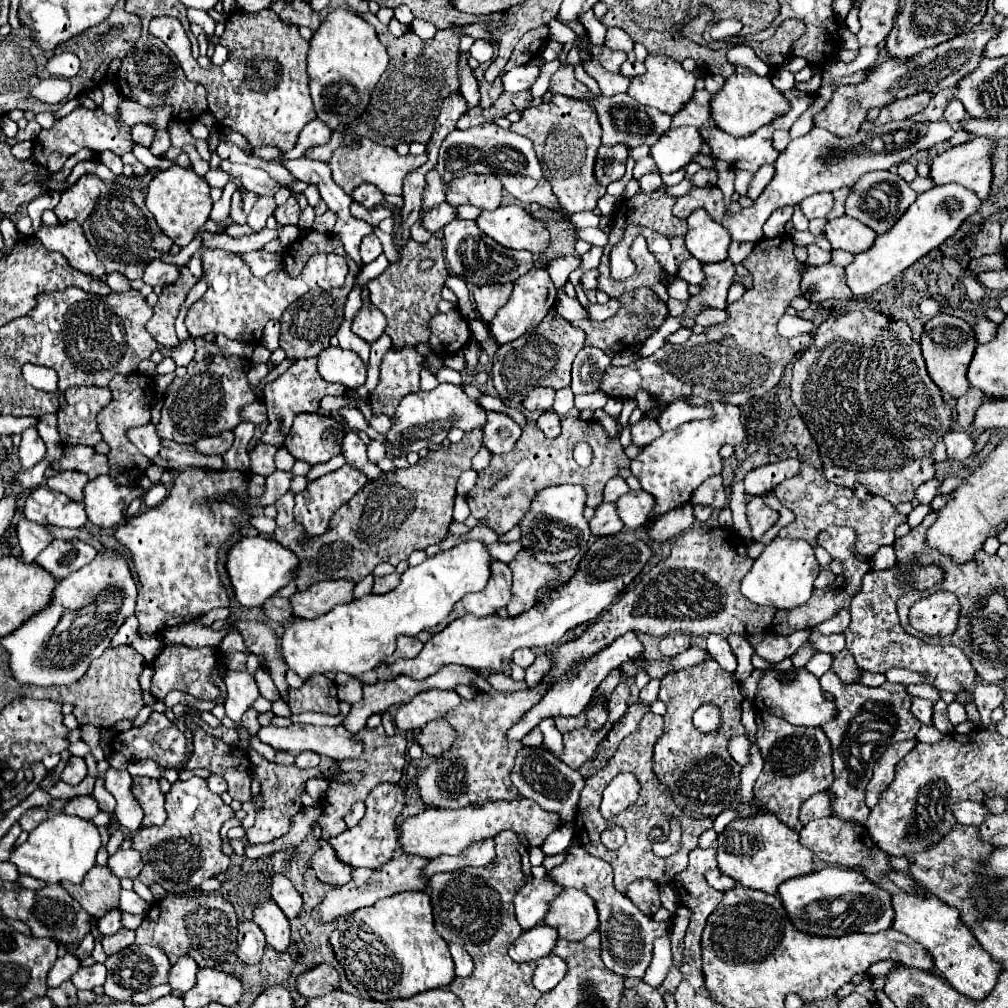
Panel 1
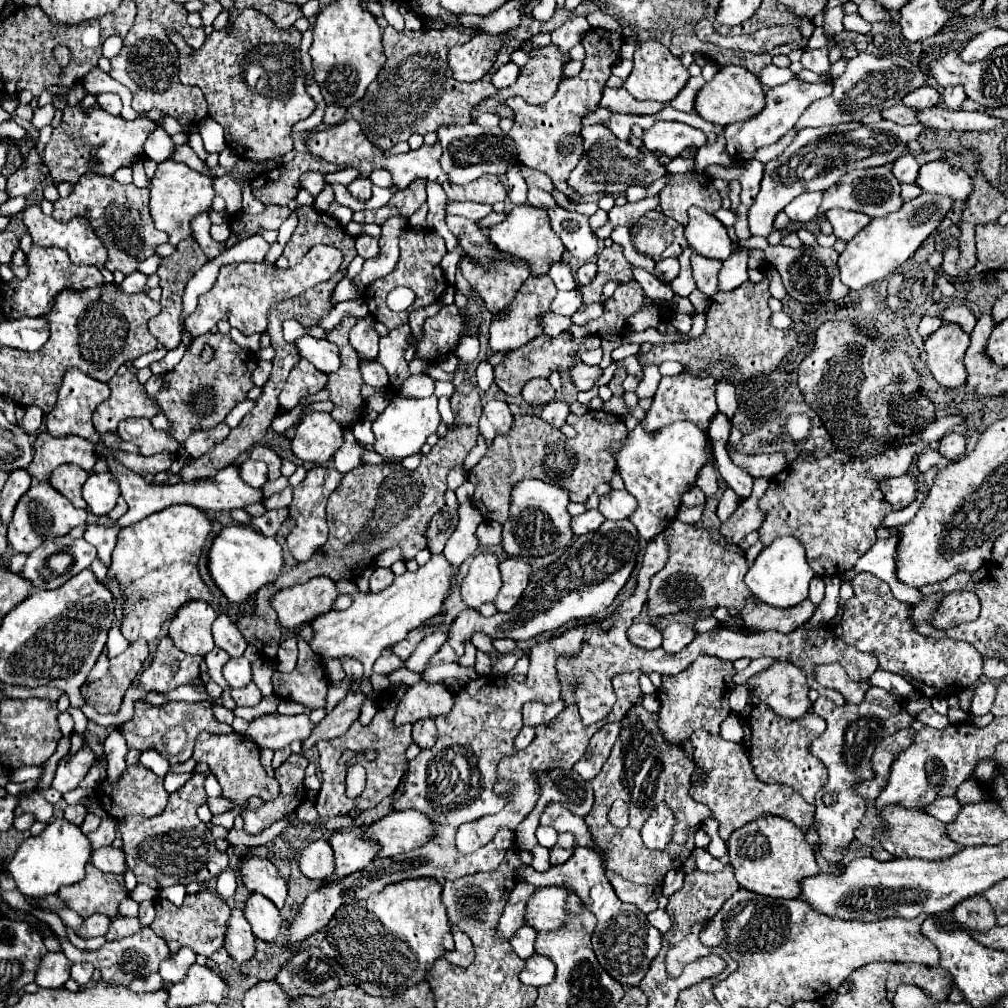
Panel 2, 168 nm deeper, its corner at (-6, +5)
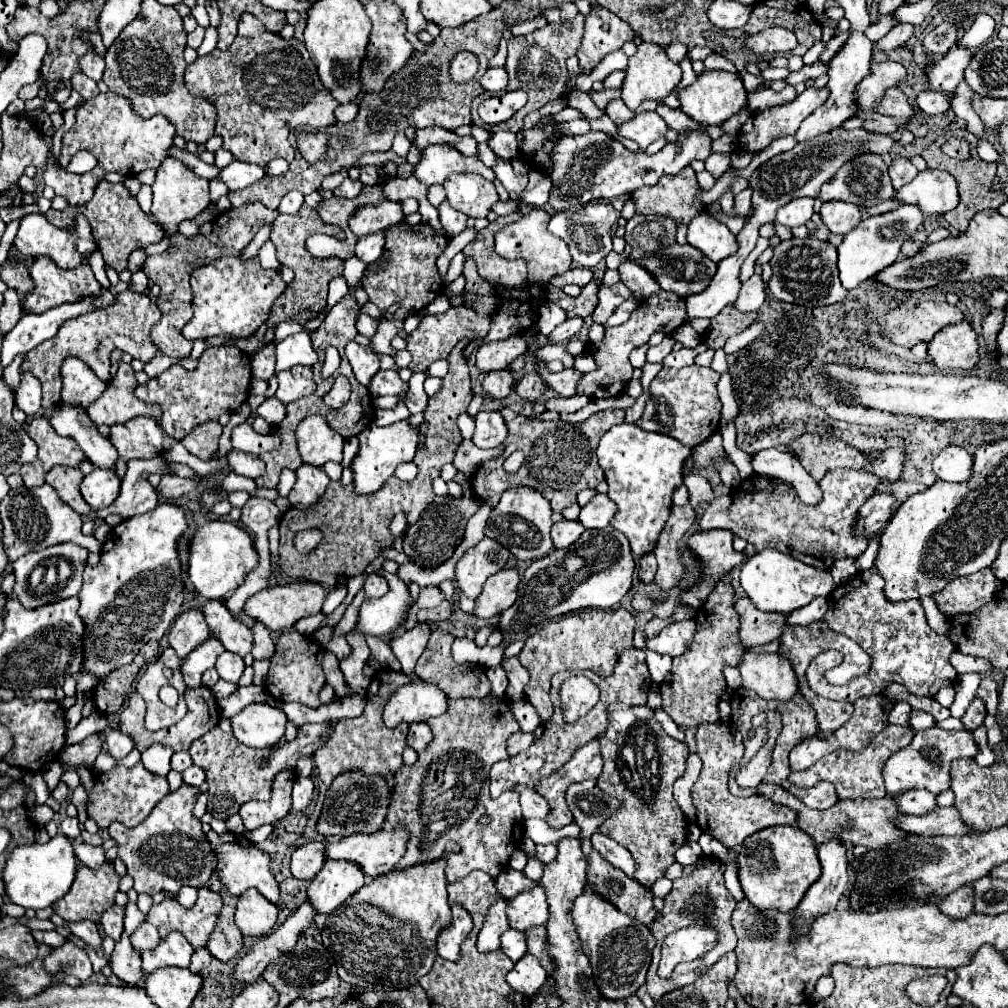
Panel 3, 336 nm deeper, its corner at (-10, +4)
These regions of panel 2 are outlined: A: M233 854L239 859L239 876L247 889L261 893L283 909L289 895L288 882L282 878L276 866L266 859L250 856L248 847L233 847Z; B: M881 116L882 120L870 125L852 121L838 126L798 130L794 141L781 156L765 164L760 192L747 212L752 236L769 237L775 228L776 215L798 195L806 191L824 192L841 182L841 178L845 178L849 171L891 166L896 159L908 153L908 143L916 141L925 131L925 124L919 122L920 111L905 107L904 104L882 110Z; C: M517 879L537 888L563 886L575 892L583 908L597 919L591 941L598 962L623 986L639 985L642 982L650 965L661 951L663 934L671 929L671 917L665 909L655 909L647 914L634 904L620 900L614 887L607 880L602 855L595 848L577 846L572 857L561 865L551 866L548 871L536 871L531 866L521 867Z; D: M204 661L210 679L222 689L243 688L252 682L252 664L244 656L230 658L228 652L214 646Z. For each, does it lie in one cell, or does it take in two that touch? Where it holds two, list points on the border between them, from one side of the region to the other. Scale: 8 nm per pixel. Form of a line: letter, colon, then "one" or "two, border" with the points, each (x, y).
A: one
B: two, border (883, 119), (887, 118), (900, 124), (918, 122)
C: two, border (647, 914), (646, 918), (662, 934)
D: two, border (231, 658), (222, 668), (223, 677), (229, 686)

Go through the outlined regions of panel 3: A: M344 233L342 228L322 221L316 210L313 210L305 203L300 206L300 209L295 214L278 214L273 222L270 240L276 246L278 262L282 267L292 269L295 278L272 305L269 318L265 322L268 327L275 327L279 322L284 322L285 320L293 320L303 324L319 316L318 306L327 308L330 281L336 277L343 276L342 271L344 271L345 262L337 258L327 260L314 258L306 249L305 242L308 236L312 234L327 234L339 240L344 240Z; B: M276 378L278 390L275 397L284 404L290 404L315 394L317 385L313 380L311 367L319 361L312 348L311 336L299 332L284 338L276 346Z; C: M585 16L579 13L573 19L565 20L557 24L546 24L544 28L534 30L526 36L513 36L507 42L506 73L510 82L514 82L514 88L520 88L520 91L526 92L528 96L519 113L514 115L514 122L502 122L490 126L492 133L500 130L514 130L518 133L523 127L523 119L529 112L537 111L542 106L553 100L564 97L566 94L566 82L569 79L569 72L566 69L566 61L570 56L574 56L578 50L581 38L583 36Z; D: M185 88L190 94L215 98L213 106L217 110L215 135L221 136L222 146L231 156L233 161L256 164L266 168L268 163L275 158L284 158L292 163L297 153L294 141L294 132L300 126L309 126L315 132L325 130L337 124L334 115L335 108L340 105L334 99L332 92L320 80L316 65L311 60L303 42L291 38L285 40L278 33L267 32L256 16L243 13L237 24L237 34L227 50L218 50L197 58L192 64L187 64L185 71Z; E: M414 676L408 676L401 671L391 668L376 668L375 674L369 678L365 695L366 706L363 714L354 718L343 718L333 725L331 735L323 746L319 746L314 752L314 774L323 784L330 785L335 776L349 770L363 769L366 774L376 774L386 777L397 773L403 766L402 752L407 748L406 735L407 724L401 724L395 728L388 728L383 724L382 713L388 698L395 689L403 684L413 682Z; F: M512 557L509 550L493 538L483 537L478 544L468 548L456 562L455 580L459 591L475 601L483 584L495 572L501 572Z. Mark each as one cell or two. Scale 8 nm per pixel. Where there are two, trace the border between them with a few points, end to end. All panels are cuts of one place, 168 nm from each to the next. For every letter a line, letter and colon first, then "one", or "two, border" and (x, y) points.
A: one
B: two, border (310, 367), (298, 364), (288, 369), (276, 371)
C: one
D: one
E: one
F: one

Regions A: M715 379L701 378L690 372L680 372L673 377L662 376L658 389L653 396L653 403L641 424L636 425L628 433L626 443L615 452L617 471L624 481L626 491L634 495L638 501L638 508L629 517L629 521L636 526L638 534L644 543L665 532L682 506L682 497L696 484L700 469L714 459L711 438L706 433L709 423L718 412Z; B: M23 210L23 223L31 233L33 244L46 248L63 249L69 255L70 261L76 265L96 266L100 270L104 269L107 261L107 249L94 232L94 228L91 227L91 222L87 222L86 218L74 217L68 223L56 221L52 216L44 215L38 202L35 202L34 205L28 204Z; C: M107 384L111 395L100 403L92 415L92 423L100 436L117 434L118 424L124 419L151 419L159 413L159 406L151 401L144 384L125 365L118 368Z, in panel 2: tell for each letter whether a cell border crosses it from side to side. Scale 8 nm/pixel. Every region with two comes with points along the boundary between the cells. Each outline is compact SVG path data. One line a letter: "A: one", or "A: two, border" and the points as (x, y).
A: two, border (641, 424), (648, 432), (654, 432), (672, 422), (687, 419), (705, 430)
B: one
C: one

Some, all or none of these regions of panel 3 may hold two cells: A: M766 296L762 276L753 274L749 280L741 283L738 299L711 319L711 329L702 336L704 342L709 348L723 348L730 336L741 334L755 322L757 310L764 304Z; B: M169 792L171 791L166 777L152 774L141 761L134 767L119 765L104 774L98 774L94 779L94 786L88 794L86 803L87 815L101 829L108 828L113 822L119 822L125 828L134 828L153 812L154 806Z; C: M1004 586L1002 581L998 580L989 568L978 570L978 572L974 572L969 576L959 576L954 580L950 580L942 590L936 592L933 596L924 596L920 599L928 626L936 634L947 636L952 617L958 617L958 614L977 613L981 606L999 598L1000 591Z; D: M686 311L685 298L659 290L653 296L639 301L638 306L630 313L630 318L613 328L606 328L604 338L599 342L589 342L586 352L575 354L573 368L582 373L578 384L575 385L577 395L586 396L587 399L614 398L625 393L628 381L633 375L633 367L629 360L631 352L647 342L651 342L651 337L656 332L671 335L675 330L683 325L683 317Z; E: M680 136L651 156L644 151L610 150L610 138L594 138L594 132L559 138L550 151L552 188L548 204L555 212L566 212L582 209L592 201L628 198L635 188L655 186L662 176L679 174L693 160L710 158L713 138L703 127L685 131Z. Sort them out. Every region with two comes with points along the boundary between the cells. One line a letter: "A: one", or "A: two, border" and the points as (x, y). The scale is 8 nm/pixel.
A: two, border (730, 305), (733, 305), (739, 311), (756, 312)
B: one
C: two, border (933, 596), (935, 605), (949, 619)
D: two, border (586, 351), (594, 360), (595, 368), (582, 374)
E: one

